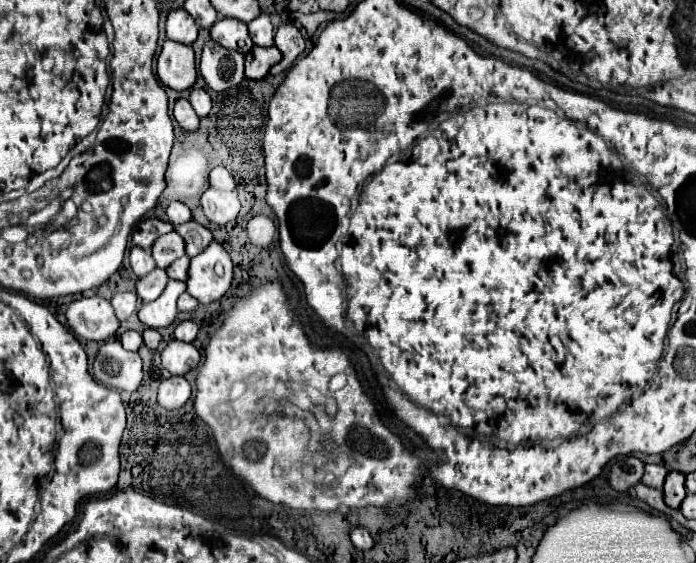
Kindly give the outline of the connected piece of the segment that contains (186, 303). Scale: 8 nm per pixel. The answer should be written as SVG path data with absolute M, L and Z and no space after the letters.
M182 293L180 297L178 297L178 311L182 311L182 313L190 313L190 311L194 311L198 307L198 301L190 295L190 293Z

